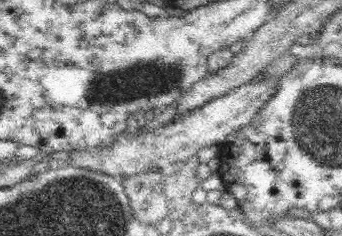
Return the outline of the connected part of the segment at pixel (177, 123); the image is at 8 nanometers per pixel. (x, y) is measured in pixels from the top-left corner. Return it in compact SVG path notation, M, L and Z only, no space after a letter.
M279 78L263 79L259 83L247 82L221 97L211 99L209 103L205 103L203 107L199 107L195 111L189 111L187 115L175 116L173 120L162 127L148 130L127 129L117 136L117 139L111 143L111 147L97 147L97 149L85 151L75 149L71 151L67 165L91 169L115 177L132 176L155 166L169 171L172 163L185 162L203 147L220 146L233 139L234 134L242 127L249 126L263 104L267 103L272 95L275 95L281 81L282 79Z

